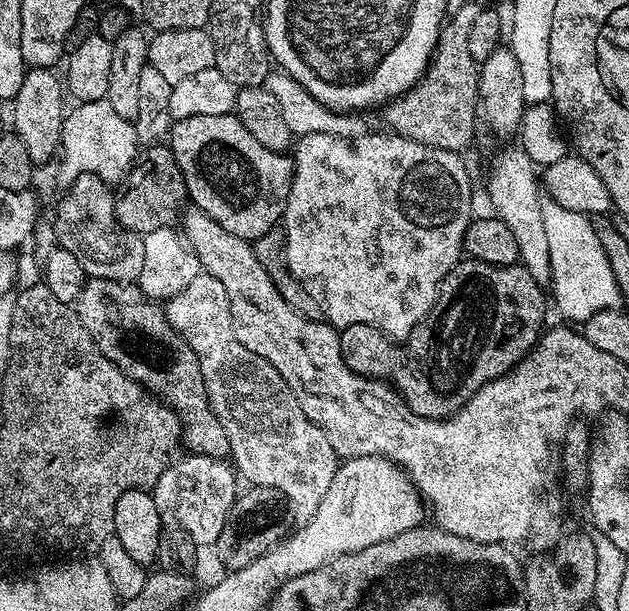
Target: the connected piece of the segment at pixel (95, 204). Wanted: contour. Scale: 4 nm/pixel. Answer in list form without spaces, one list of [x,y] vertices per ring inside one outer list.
[[[83,175],[70,184],[68,191],[71,192],[60,201],[55,211],[55,243],[73,253],[73,257],[81,261],[81,269],[85,269],[92,280],[113,277],[115,283],[115,275],[129,275],[119,271],[119,263],[133,263],[131,253],[135,253],[135,243],[143,243],[143,236],[133,237],[133,232],[117,221],[115,191],[95,175]]]

